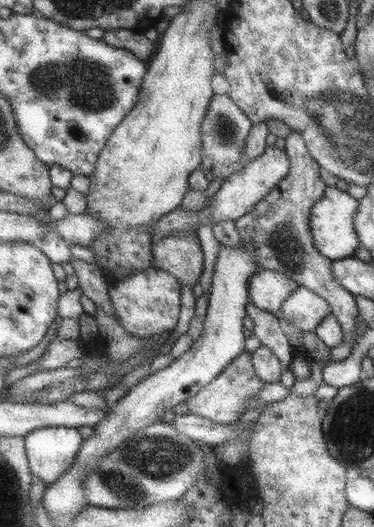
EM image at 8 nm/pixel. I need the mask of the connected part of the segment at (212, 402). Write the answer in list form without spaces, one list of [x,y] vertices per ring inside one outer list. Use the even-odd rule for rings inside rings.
[[[241,353],[235,357],[208,385],[205,385],[196,395],[185,401],[194,415],[200,415],[221,424],[234,424],[245,414],[245,405],[249,399],[257,397],[257,393],[267,383],[260,379],[253,366],[253,354]]]

